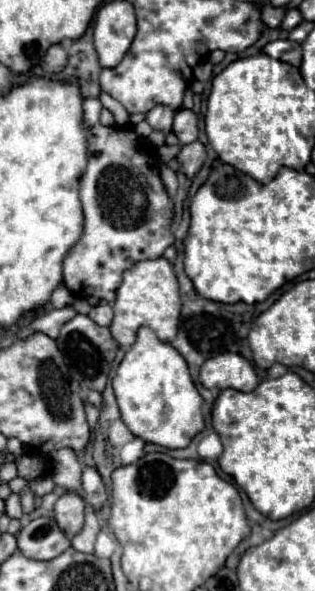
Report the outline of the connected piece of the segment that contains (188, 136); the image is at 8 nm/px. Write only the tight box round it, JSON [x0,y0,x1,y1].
[173,110,199,144]

